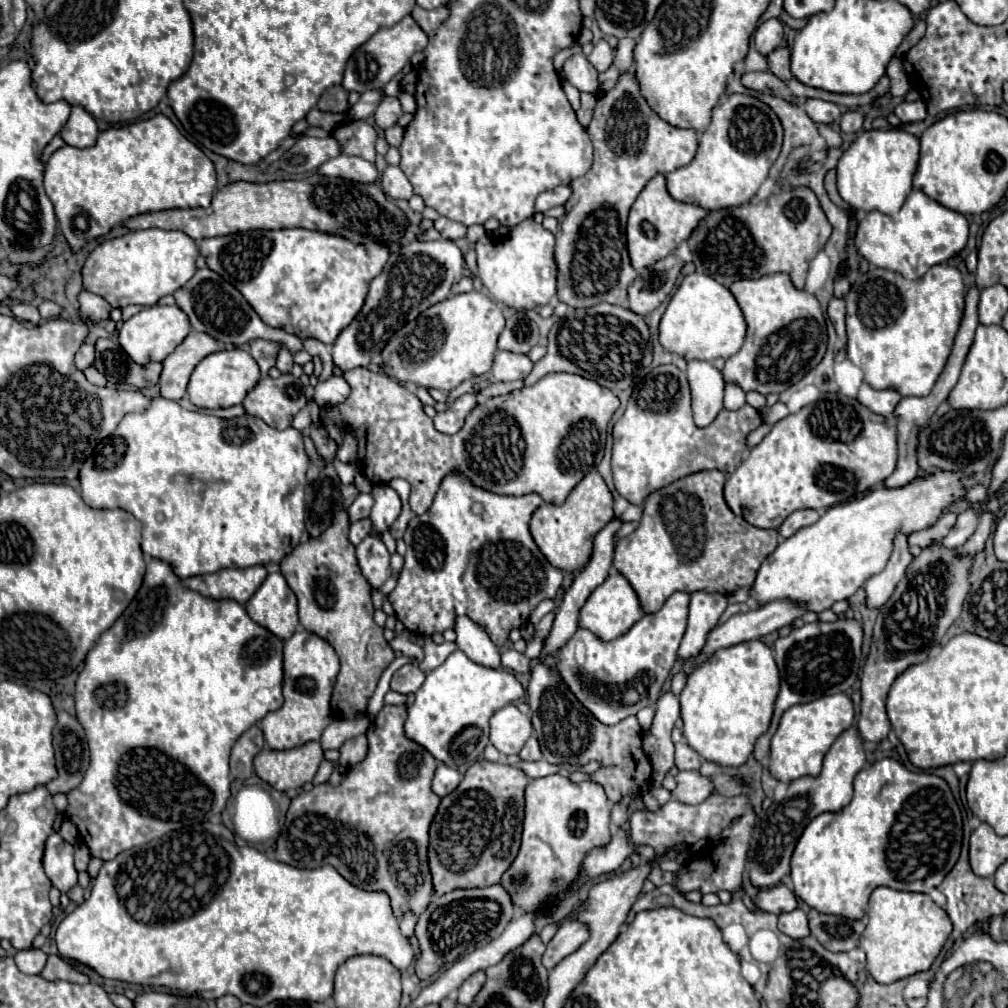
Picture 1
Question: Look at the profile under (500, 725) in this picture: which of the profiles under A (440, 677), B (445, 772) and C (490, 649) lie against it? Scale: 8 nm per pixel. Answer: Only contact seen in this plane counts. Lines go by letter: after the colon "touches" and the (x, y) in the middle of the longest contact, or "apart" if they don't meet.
A: touches (491, 717)
B: apart
C: apart

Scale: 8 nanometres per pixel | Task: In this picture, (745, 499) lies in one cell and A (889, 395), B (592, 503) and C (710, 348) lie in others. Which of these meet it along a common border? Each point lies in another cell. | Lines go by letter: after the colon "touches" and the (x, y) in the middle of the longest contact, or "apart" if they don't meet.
A: touches (871, 410)
B: apart
C: apart

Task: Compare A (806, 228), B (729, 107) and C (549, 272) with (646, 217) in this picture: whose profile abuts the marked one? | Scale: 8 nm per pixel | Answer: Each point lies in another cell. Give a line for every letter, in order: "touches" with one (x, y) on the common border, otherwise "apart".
A: touches (696, 228)
B: touches (679, 201)
C: apart

